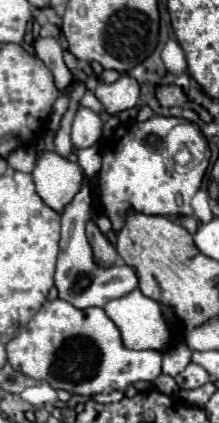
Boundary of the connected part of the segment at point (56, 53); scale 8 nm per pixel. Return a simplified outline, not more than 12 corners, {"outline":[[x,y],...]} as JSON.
{"outline":[[34,38],[36,56],[52,70],[62,90],[72,76],[54,38]]}

